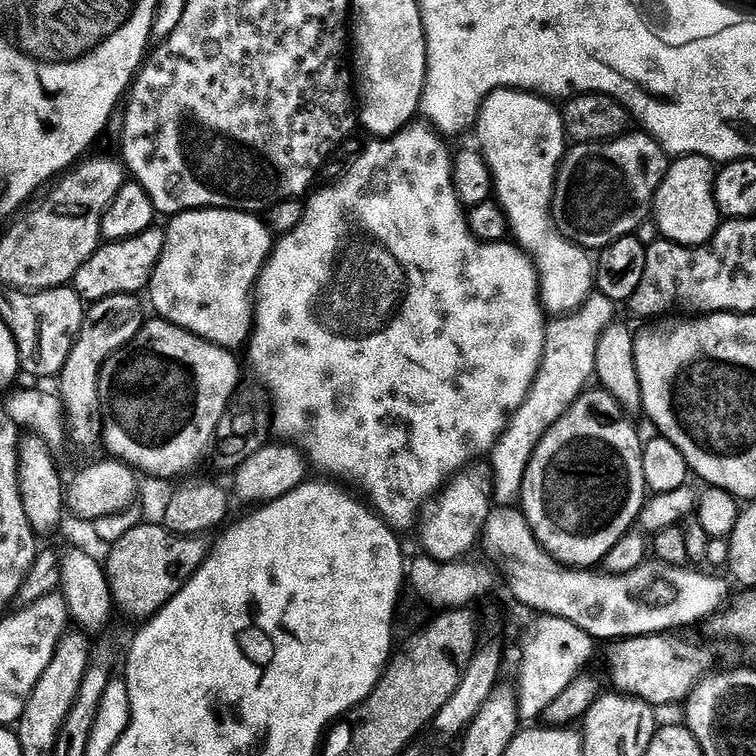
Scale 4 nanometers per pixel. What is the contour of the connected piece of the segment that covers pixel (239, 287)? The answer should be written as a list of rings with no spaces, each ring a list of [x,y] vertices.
[[[193,208],[167,221],[168,228],[163,229],[164,249],[146,289],[146,296],[152,299],[152,308],[156,311],[153,313],[159,319],[169,320],[174,326],[220,348],[243,349],[249,343],[254,323],[256,279],[274,247],[274,236],[252,215],[256,214],[235,208]]]

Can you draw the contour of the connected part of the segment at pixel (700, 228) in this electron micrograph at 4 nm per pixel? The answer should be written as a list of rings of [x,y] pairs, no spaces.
[[[681,156],[671,161],[668,173],[660,180],[656,188],[656,197],[652,200],[652,216],[656,219],[656,228],[663,239],[674,244],[695,246],[704,244],[722,223],[722,217],[716,210],[714,199],[714,164],[704,156]]]

